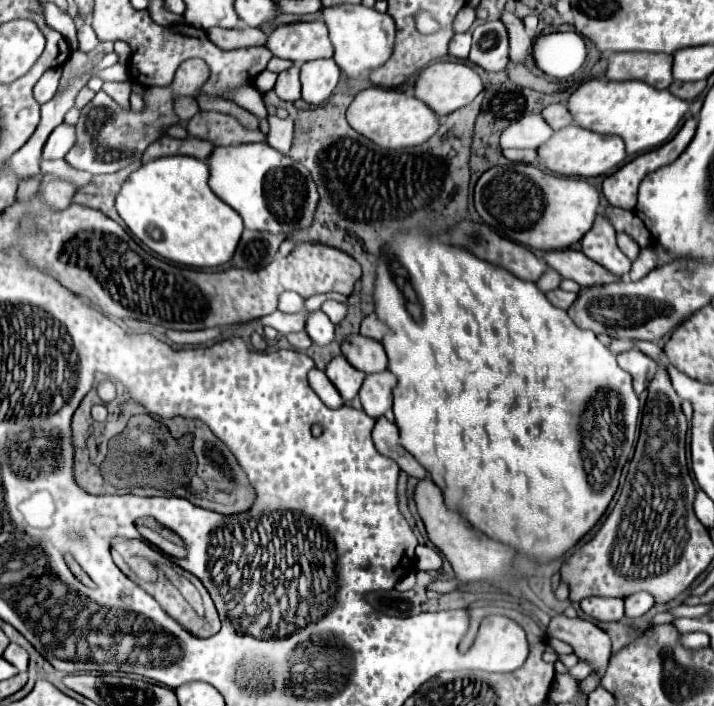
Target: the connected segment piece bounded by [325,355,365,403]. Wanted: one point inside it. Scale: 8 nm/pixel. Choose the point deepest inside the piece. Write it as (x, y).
(343, 375)

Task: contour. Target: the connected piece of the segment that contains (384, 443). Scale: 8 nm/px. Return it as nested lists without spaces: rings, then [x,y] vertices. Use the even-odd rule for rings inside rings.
[[[385,417],[377,419],[373,427],[373,443],[381,455],[393,459],[399,465],[399,469],[407,475],[417,479],[427,477],[427,471],[417,463],[417,459],[413,459],[413,455],[399,445],[399,429],[395,423],[387,421]]]

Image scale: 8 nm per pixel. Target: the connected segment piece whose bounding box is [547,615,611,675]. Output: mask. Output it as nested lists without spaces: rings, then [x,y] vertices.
[[[557,615],[551,619],[547,635],[569,643],[573,647],[573,653],[581,661],[587,661],[595,673],[605,673],[611,657],[611,639],[595,623],[583,621],[579,617],[569,619],[565,615]]]

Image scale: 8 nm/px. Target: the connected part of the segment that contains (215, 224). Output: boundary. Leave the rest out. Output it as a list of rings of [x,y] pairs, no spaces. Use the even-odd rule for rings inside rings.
[[[185,155],[161,157],[129,175],[115,207],[129,231],[160,257],[191,267],[217,267],[231,261],[243,233],[243,221],[209,189],[207,179],[209,167],[199,159]],[[155,227],[163,233],[161,241],[153,241],[149,235]]]

